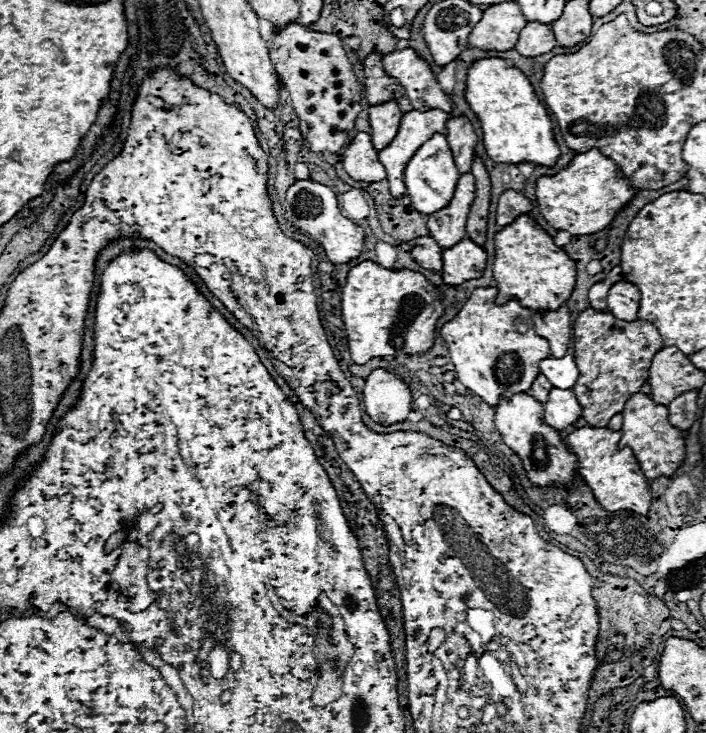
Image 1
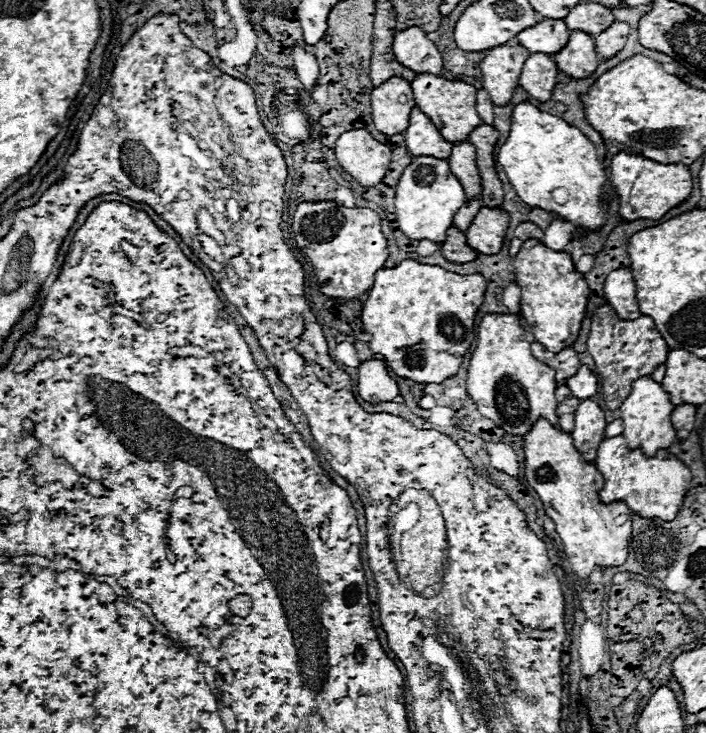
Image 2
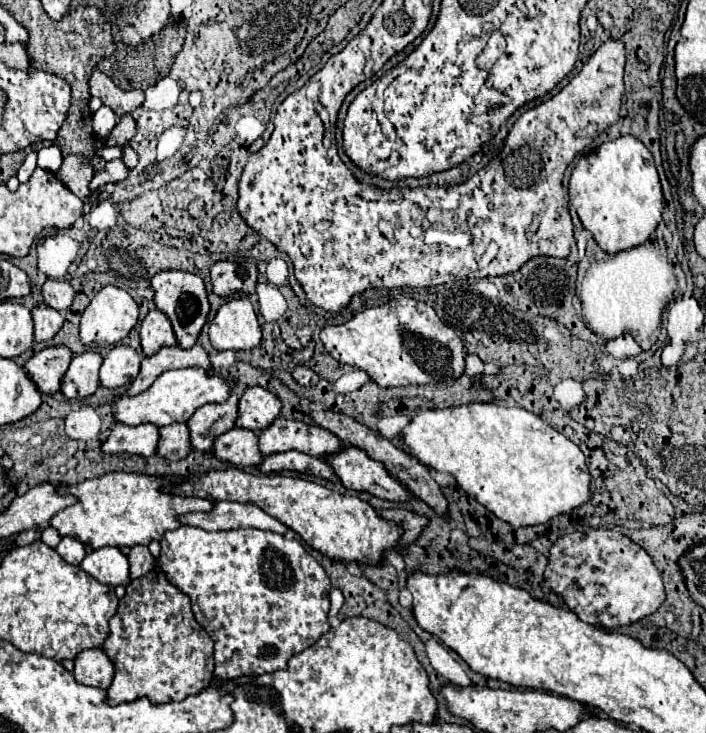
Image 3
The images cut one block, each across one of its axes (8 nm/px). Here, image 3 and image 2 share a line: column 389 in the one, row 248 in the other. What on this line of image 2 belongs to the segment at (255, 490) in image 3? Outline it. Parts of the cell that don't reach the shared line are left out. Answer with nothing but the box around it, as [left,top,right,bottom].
[514,238,588,352]

